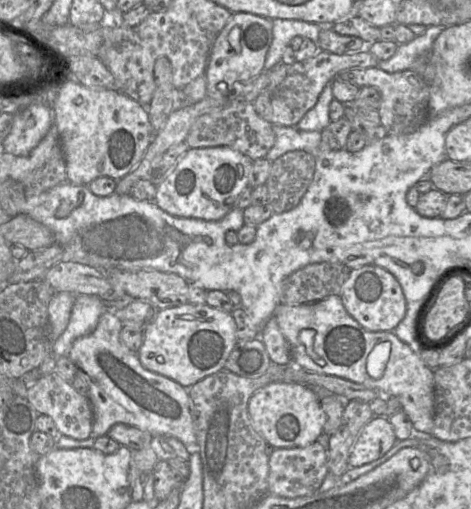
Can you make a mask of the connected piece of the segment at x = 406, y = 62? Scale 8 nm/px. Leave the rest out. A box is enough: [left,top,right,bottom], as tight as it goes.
[377,26,442,75]

